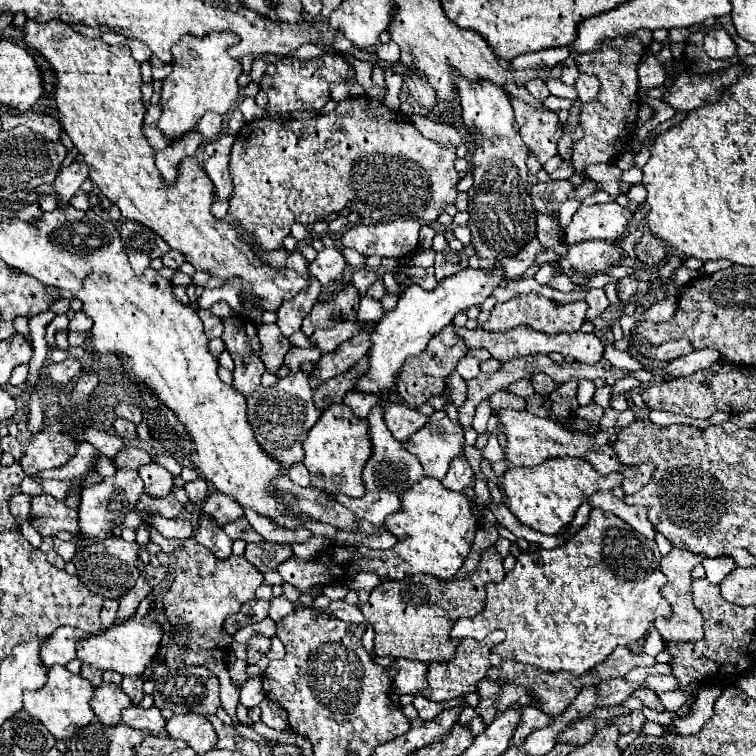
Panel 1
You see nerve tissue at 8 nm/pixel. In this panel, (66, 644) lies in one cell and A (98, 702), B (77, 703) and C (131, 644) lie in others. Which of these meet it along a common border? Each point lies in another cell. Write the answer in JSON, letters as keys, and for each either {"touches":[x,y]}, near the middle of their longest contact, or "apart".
{"A":"apart","B":{"touches":[57,664]},"C":{"touches":[79,642]}}

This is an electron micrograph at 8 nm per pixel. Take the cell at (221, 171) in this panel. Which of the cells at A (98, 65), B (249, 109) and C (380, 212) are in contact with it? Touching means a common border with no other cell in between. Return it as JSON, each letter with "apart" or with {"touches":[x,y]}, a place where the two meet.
{"A":{"touches":[209,178]},"B":"apart","C":{"touches":[230,176]}}

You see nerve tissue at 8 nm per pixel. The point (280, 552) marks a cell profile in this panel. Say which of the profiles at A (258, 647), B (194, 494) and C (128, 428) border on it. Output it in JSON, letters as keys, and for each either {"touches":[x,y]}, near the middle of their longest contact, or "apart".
{"A":"apart","B":"apart","C":"apart"}

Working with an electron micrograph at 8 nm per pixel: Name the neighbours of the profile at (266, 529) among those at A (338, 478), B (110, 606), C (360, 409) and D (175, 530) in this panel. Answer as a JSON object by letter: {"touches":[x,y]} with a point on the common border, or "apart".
{"A":"apart","B":"apart","C":"apart","D":"apart"}

